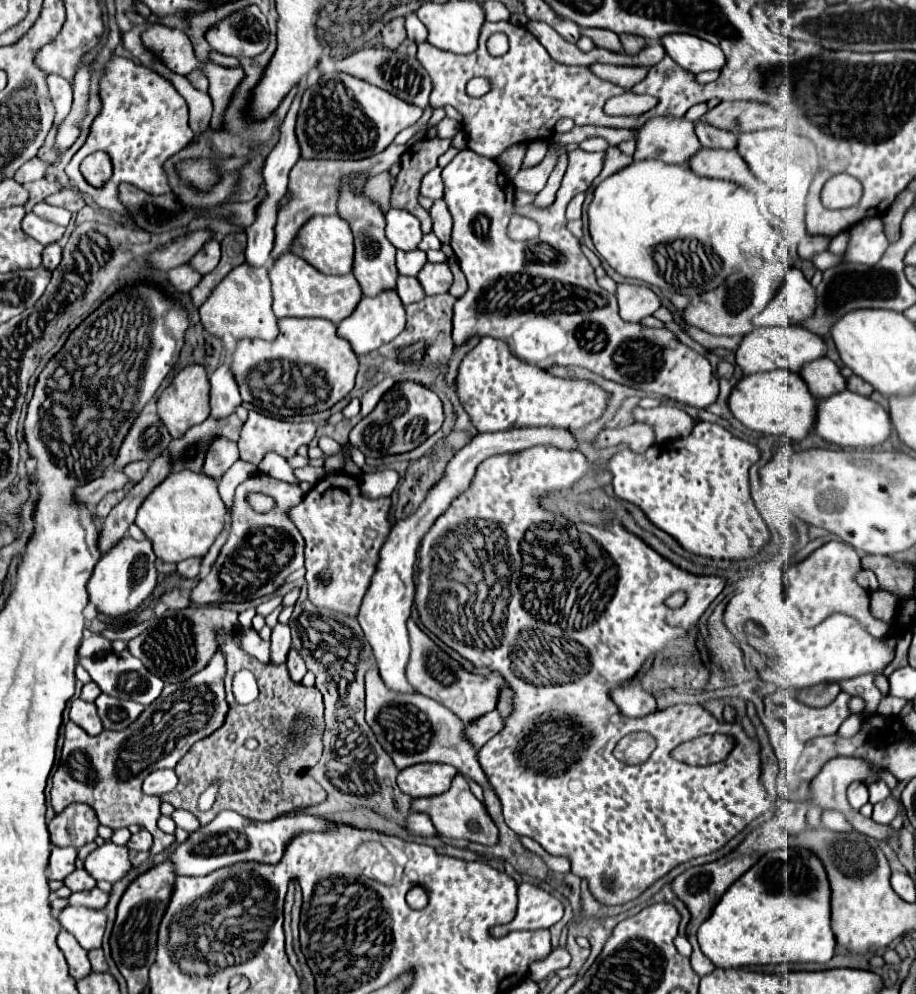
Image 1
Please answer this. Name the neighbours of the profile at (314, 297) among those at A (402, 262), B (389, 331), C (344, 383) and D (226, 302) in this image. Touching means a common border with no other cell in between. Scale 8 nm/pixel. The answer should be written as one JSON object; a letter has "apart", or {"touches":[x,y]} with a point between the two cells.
{"A":"apart","B":{"touches":[351,312]},"C":{"touches":[309,317]},"D":{"touches":[272,294]}}

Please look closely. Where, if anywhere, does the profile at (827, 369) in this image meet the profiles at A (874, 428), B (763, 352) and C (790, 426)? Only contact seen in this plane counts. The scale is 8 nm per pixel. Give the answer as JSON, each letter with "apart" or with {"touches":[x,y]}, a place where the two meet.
{"A":{"touches":[832,393]},"B":{"touches":[809,363]},"C":{"touches":[807,386]}}

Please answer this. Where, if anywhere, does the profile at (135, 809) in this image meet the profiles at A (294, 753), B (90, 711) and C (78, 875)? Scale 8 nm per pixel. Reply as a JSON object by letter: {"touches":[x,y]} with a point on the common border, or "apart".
{"A":{"touches":[225,698]},"B":{"touches":[85,730]},"C":"apart"}

